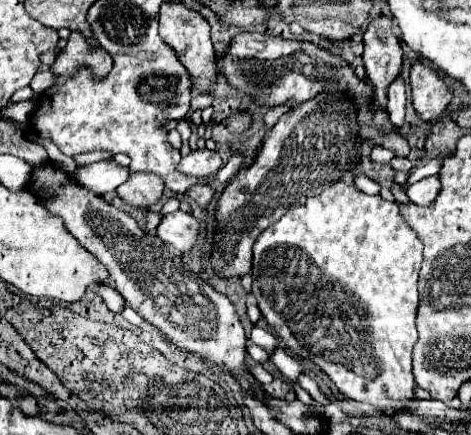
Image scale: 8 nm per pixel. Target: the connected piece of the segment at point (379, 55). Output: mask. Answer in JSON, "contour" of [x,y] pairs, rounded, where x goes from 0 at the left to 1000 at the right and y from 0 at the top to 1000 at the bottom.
{"contour":[[[800,39],[775,71],[771,145],[779,186],[792,205],[792,237],[809,251],[822,241],[822,200],[851,163],[851,94],[830,39]]]}

